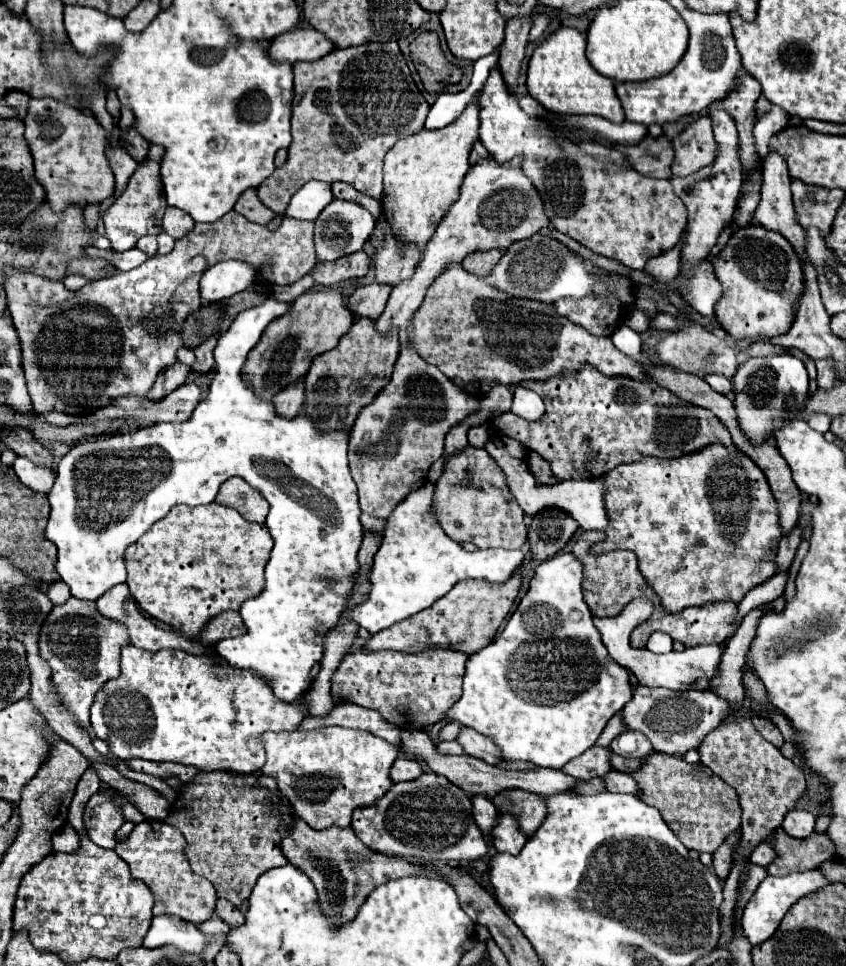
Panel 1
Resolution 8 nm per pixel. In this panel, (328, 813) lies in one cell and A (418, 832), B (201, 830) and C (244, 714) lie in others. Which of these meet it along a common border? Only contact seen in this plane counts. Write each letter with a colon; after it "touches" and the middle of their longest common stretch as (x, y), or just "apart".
A: touches (368, 805)
B: touches (287, 804)
C: touches (264, 748)

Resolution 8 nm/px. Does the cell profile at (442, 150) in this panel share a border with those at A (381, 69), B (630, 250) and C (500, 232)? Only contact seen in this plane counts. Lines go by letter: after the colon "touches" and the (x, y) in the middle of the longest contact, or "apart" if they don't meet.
A: touches (386, 154)
B: touches (478, 116)
C: touches (448, 209)

